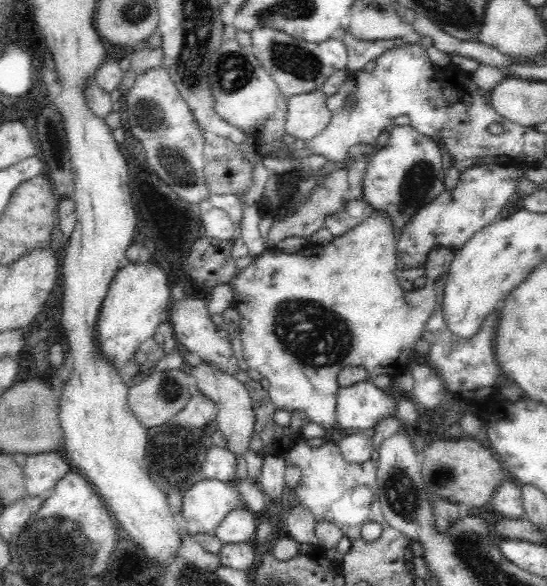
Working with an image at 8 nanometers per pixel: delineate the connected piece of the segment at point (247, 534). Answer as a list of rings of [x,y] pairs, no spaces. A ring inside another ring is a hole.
[[[239,507],[232,510],[220,522],[220,525],[215,529],[214,535],[223,544],[249,543],[251,540],[256,539],[257,526],[257,518],[254,518],[247,509]]]

